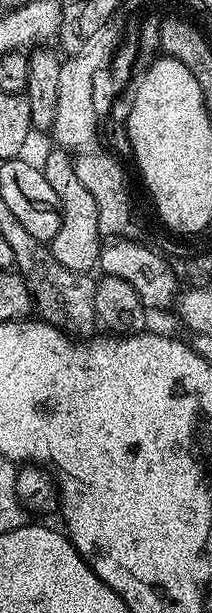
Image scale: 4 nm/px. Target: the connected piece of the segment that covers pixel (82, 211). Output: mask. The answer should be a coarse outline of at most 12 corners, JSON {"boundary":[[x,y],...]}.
{"boundary":[[73,156],[42,162],[62,209],[50,246],[58,265],[97,270],[98,205],[78,181]]}

